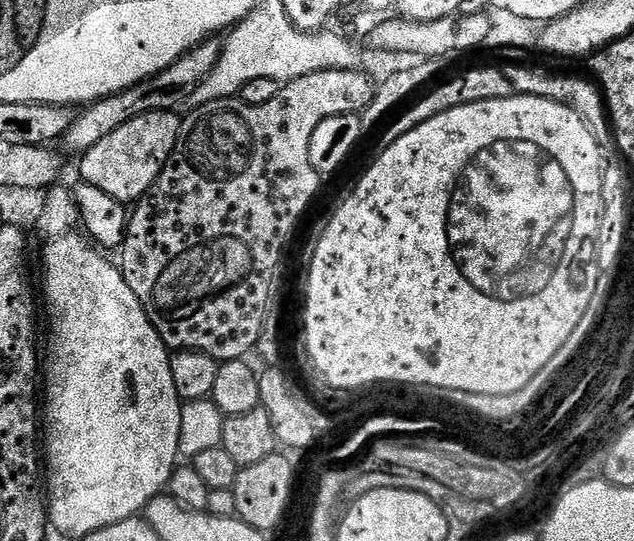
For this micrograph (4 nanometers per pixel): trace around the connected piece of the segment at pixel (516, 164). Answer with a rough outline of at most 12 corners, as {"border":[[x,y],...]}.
{"border":[[538,140],[458,168],[448,246],[467,286],[522,304],[554,284],[578,192]]}

